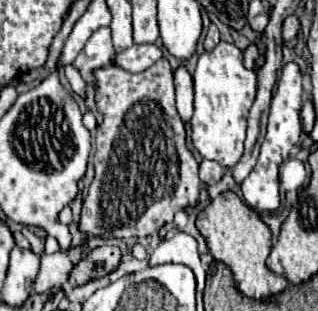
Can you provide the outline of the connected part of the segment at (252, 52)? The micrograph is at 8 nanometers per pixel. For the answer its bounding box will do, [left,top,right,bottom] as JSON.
[243,44,258,70]

